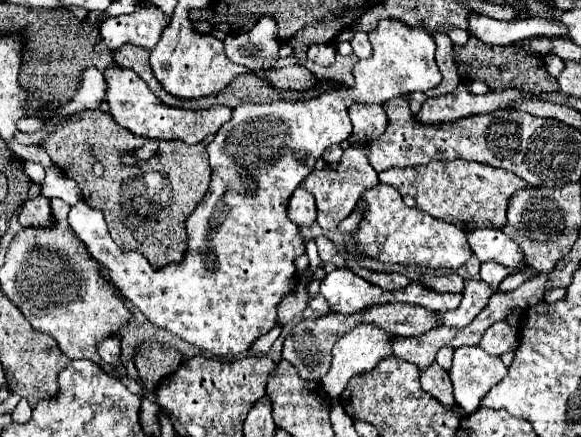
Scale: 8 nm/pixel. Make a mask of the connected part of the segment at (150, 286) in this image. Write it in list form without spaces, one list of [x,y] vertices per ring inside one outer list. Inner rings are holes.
[[[381,19],[377,23],[377,29],[369,33],[369,41],[373,45],[373,55],[379,55],[379,59],[375,59],[379,65],[359,65],[355,87],[339,87],[309,101],[277,101],[269,105],[241,103],[233,109],[231,121],[227,121],[207,145],[211,163],[211,185],[203,201],[197,205],[186,222],[187,251],[181,263],[153,269],[139,253],[125,253],[115,245],[99,209],[87,207],[85,203],[71,207],[69,225],[73,227],[75,235],[87,245],[89,253],[101,265],[105,265],[117,289],[127,299],[131,299],[131,303],[139,307],[153,325],[163,327],[179,335],[183,341],[189,341],[199,349],[211,351],[213,355],[237,355],[241,351],[249,351],[255,339],[275,327],[277,305],[297,287],[295,259],[305,253],[305,241],[299,233],[299,227],[287,217],[289,197],[299,187],[299,183],[313,171],[315,161],[323,155],[323,151],[329,145],[339,145],[349,137],[349,105],[355,101],[385,103],[393,97],[413,91],[427,91],[441,83],[441,73],[435,65],[435,41],[431,33],[423,27],[423,23],[407,25],[397,19]],[[395,51],[409,51],[407,61],[403,53]]]

